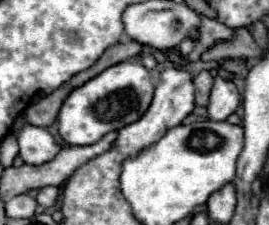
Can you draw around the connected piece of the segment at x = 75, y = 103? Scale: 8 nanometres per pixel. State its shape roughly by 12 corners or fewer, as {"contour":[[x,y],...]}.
{"contour":[[120,62],[74,88],[60,138],[88,146],[142,118],[150,70]]}

